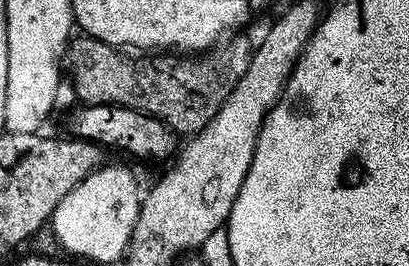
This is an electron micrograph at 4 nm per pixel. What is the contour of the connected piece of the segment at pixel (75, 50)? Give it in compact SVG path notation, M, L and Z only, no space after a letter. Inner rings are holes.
M81 34L78 40L73 38L68 41L67 76L74 86L76 99L82 105L118 104L136 112L146 112L149 116L164 120L165 125L178 137L188 138L203 130L203 126L215 118L219 106L227 102L227 94L235 90L235 82L243 78L251 62L254 41L237 35L241 34L230 35L224 42L196 58L161 60L156 68L149 60L136 64L131 57L124 56L129 54L120 47Z

